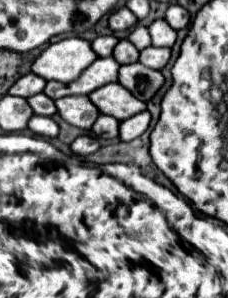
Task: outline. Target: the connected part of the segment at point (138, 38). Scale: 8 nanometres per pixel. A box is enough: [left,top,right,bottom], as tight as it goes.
[129,25,151,51]

